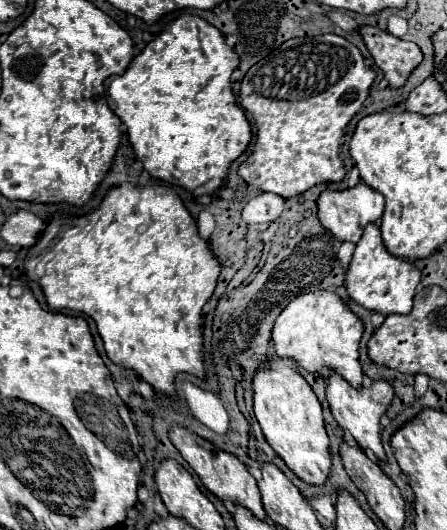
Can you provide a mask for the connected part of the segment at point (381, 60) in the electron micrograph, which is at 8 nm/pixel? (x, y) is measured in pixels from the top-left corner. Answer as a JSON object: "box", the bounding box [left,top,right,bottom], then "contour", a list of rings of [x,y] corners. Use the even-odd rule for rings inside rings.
{"box":[360,26,422,88],"contour":[[[370,26],[360,28],[362,40],[368,46],[376,66],[384,72],[384,76],[388,80],[388,86],[390,88],[402,88],[406,84],[408,76],[412,74],[412,70],[422,62],[422,52],[420,52],[420,48],[414,42],[406,42],[402,38],[396,38],[396,36],[388,34],[388,32],[376,32],[376,34],[374,32],[376,32],[376,28],[370,28]]]}

